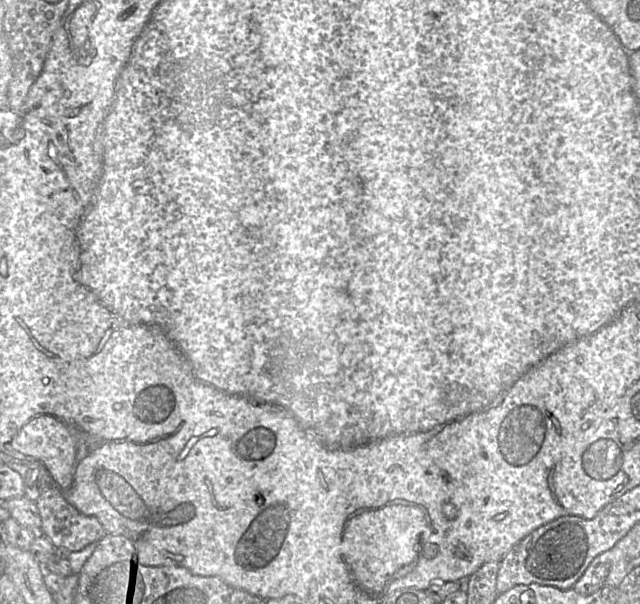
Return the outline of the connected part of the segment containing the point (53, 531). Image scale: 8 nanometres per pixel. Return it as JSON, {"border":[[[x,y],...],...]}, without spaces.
{"border":[[[54,484],[45,489],[35,502],[41,517],[41,527],[38,532],[46,536],[56,548],[64,547],[71,552],[79,551],[93,542],[97,543],[106,534],[96,517],[79,512]]]}

